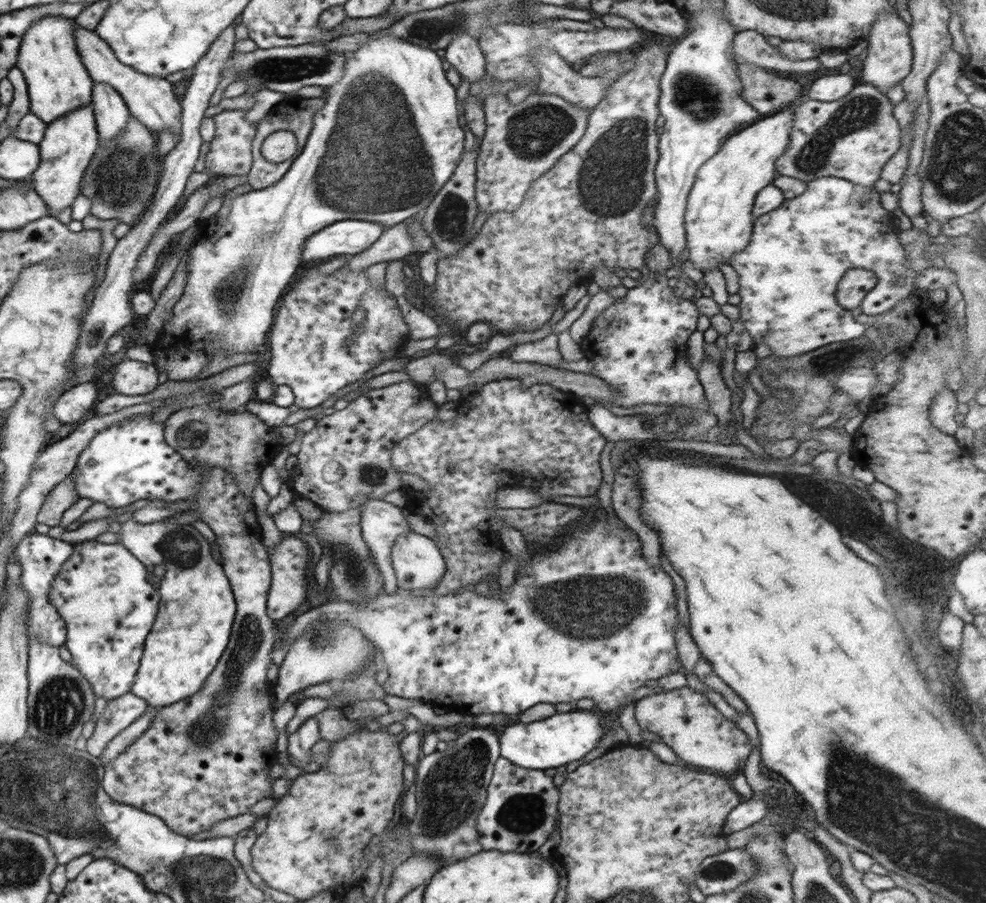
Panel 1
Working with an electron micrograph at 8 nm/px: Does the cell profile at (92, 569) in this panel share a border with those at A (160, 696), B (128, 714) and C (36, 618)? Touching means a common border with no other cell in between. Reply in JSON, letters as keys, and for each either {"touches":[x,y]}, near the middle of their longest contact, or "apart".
{"A":{"touches":[148,633]},"B":{"touches":[119,695]},"C":{"touches":[51,601]}}

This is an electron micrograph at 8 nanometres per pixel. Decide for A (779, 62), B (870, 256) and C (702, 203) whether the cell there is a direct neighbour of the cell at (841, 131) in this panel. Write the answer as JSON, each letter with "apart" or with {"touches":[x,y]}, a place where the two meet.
{"A":"apart","B":{"touches":[842,178]},"C":{"touches":[787,142]}}

